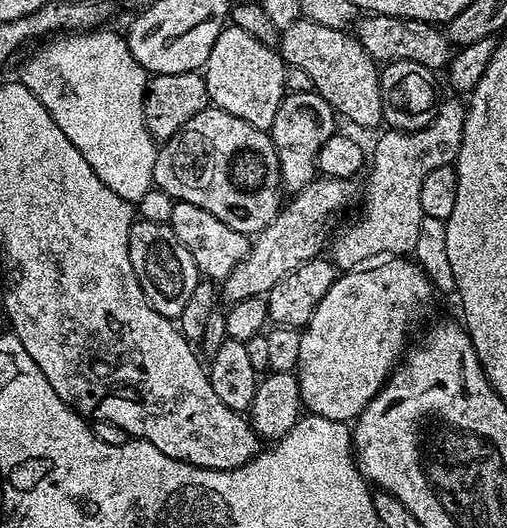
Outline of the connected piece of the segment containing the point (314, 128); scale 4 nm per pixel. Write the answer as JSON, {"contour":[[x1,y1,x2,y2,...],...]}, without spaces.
{"contour":[[314,90,309,92,284,93,281,104,277,108,277,116,273,116,273,124,269,131,273,140,273,148,279,161,279,181,288,195,294,196,314,182,317,177,315,161,321,152,321,144,329,140,337,132,337,115,335,109]]}

